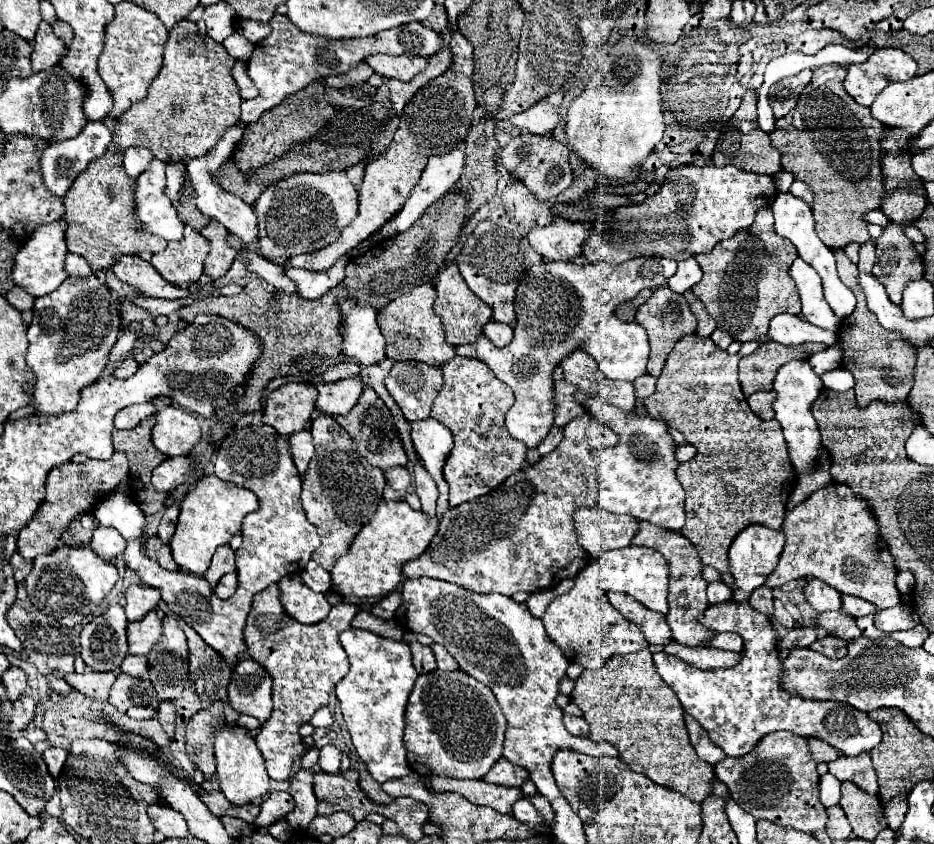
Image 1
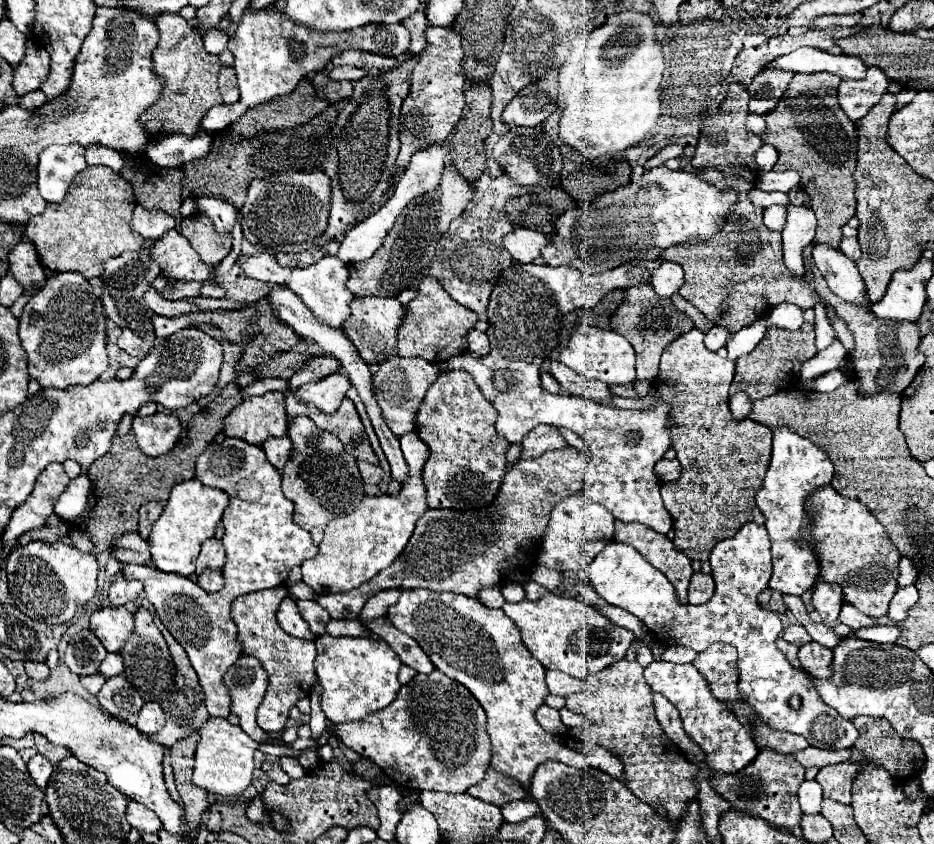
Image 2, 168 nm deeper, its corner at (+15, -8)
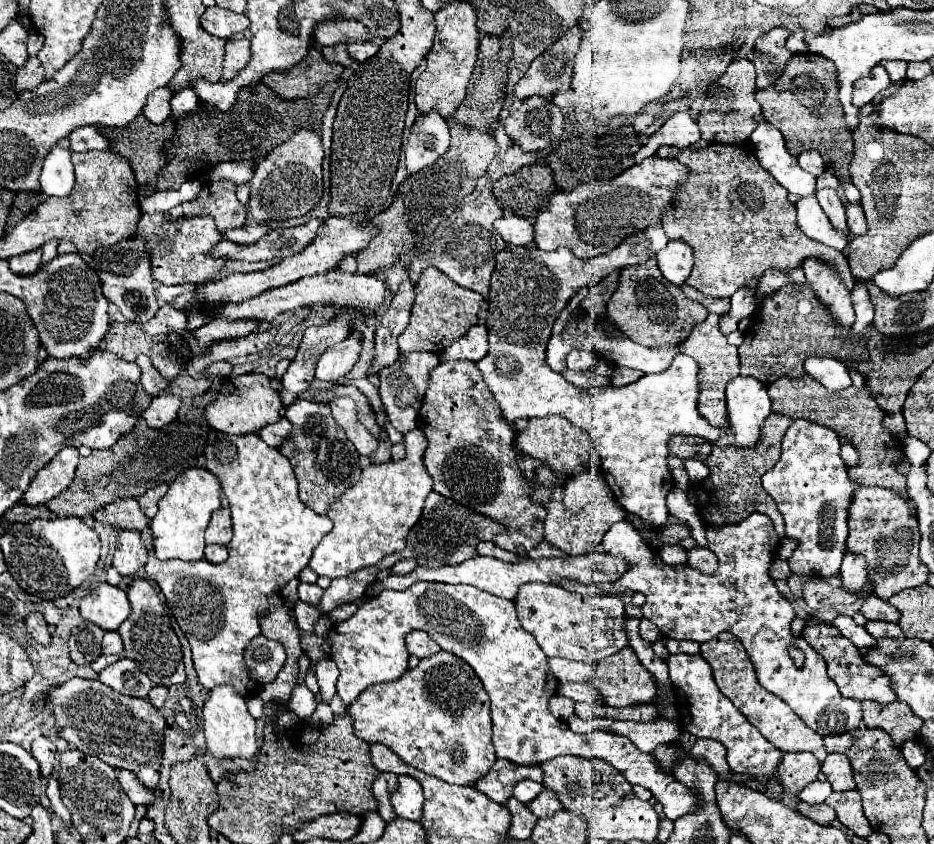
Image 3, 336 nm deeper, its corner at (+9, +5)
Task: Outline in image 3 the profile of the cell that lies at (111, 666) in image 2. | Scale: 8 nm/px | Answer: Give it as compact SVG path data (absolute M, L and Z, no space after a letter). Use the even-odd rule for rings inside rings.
M106 631L106 635L104 635L104 643L102 643L102 653L124 657L122 639L120 639L118 633L114 633L114 631Z

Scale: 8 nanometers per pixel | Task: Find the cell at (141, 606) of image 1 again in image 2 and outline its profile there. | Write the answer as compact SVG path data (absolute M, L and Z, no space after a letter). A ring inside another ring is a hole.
M118 572L110 584L108 598L112 606L124 606L126 602L136 600L142 594L142 582L140 580L128 580L122 572Z

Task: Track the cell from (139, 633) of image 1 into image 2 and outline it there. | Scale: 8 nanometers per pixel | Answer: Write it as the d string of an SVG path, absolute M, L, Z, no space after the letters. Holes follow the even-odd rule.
M124 606L100 608L90 616L90 630L108 652L120 652L134 628L134 616Z

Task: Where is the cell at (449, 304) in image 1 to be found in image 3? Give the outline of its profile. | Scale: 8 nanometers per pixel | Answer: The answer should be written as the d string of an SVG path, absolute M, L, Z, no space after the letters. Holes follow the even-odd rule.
M428 267L422 271L420 279L414 283L416 299L410 315L410 323L406 331L398 337L398 345L402 353L412 351L436 351L442 353L450 343L462 337L472 325L478 321L478 311L482 305L482 295L464 287L458 287L452 279L442 275L436 267Z

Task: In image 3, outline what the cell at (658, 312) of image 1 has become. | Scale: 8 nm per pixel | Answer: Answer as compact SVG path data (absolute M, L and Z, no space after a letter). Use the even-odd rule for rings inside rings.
M648 259L642 265L624 267L620 271L620 285L612 299L608 301L608 317L636 343L658 349L664 345L680 345L692 331L692 327L704 321L708 311L680 291L680 287L672 285L660 273L656 259Z

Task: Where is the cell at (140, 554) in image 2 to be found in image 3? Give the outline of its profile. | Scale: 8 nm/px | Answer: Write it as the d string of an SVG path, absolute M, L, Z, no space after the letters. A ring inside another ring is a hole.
M122 499L106 505L104 509L94 513L96 521L102 521L106 525L118 527L118 529L138 529L138 533L144 533L150 523L148 517L142 513L136 499Z

